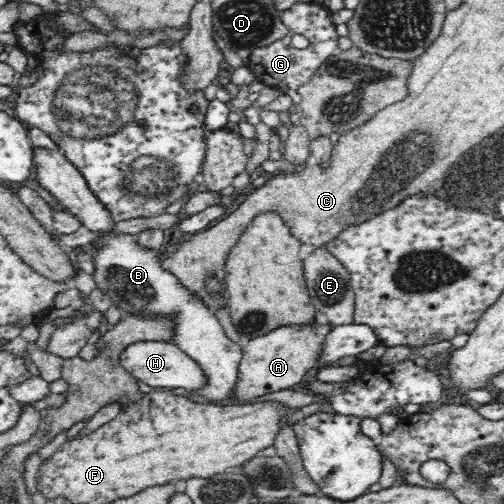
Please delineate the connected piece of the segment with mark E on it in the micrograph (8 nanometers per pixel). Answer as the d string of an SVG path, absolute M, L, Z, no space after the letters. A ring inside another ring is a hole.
M325 247L316 248L303 260L303 272L310 303L314 309L326 315L334 326L353 322L355 297L350 287L349 271Z

